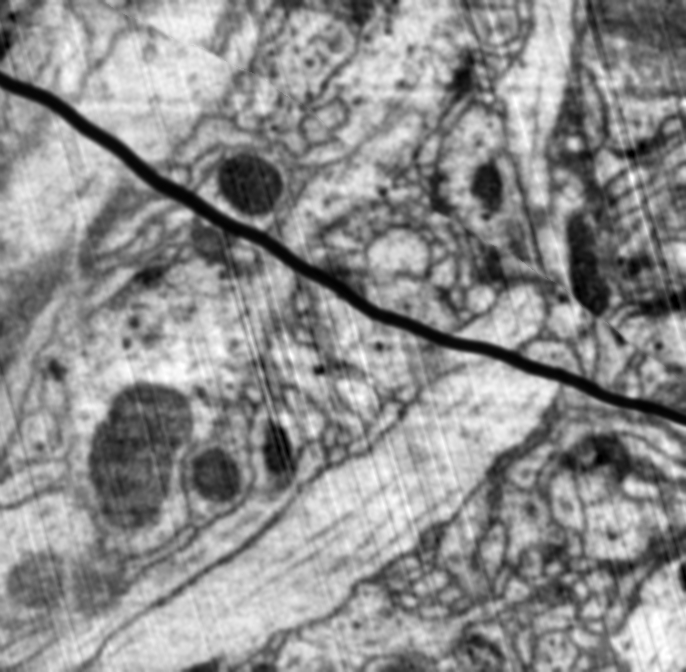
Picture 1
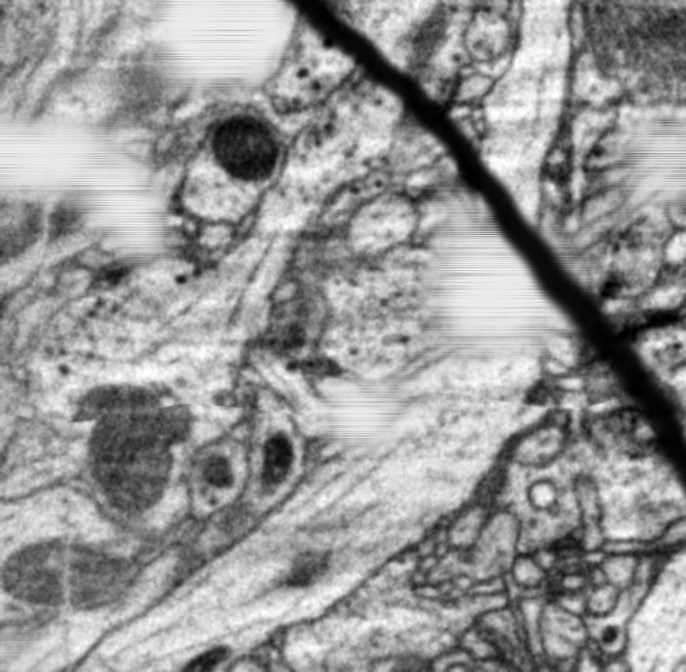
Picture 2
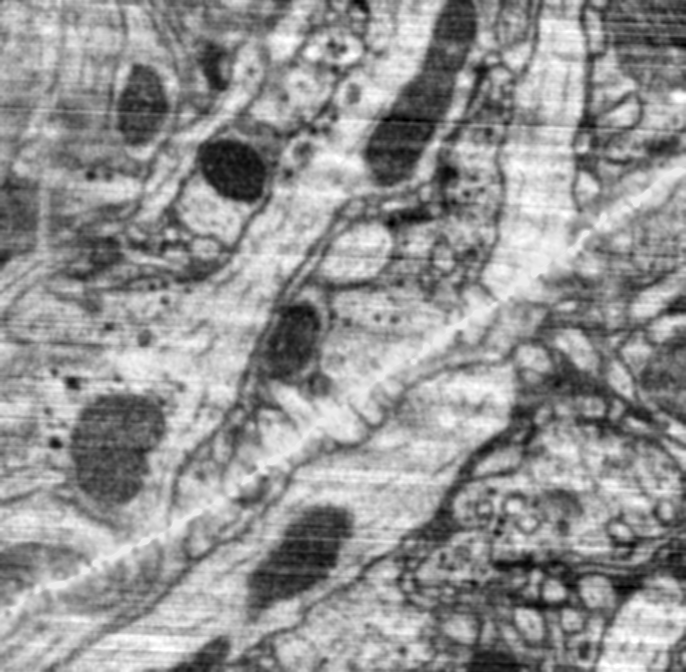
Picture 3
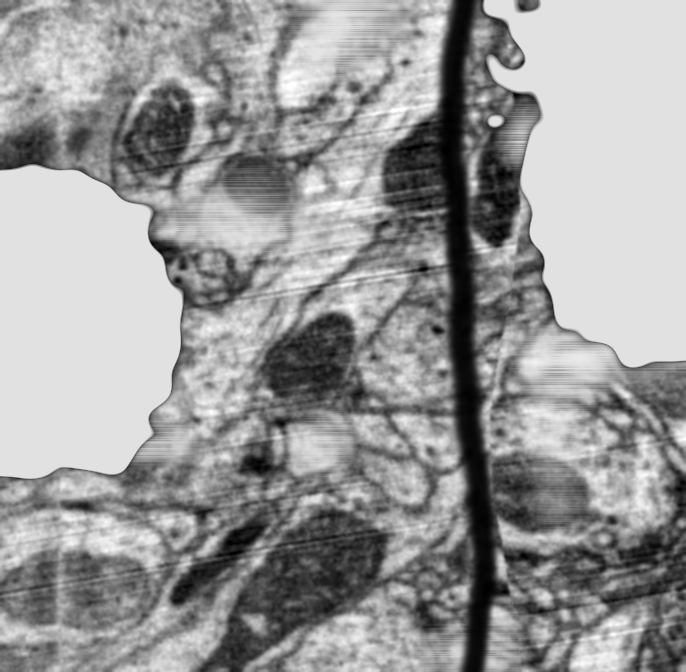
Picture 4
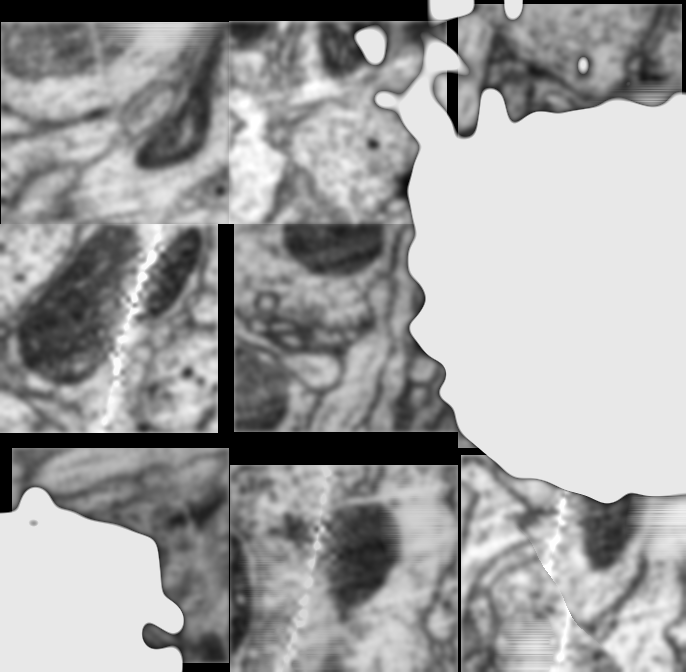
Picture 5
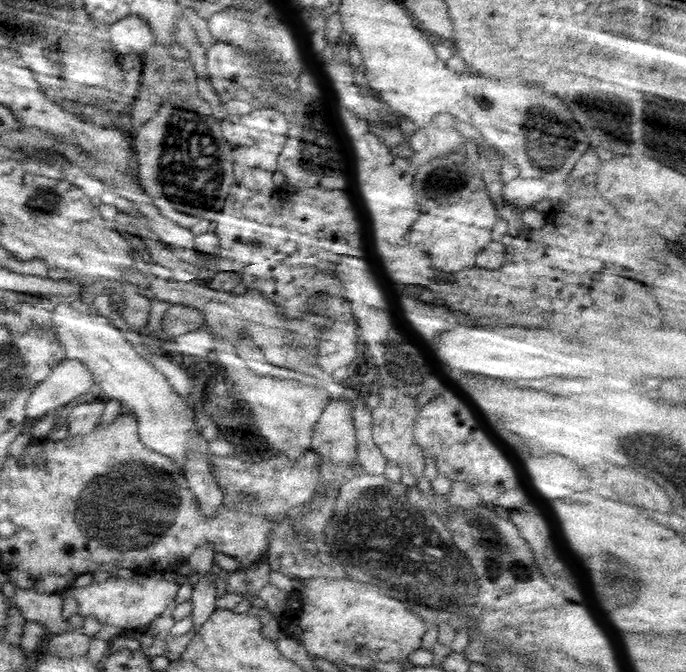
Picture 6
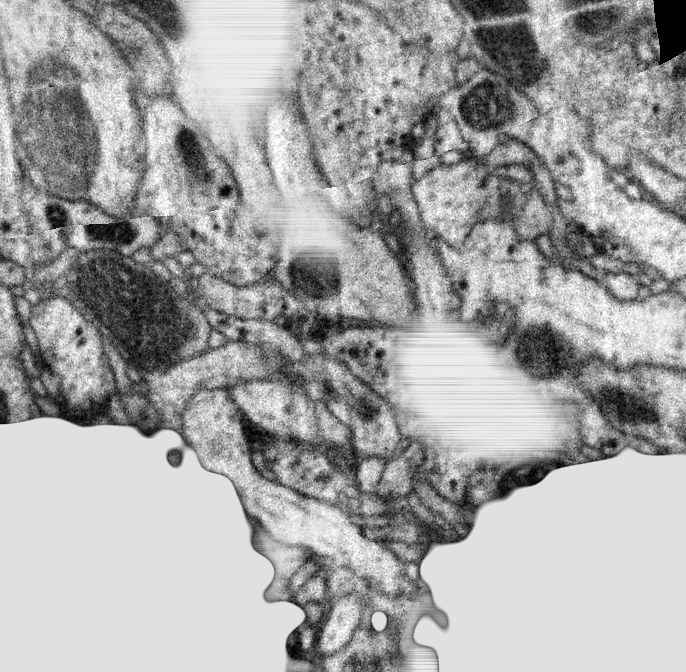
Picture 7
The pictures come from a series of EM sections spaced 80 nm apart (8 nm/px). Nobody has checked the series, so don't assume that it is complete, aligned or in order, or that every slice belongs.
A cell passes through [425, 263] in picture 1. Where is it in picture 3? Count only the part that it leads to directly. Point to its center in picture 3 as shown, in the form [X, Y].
[291, 351]

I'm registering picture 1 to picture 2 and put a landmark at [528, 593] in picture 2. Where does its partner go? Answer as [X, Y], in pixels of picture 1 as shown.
[518, 607]

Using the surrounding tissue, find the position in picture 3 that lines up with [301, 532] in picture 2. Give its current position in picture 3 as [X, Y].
[286, 534]

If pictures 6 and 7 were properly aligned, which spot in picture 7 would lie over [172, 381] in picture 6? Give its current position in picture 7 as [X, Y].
[334, 508]

